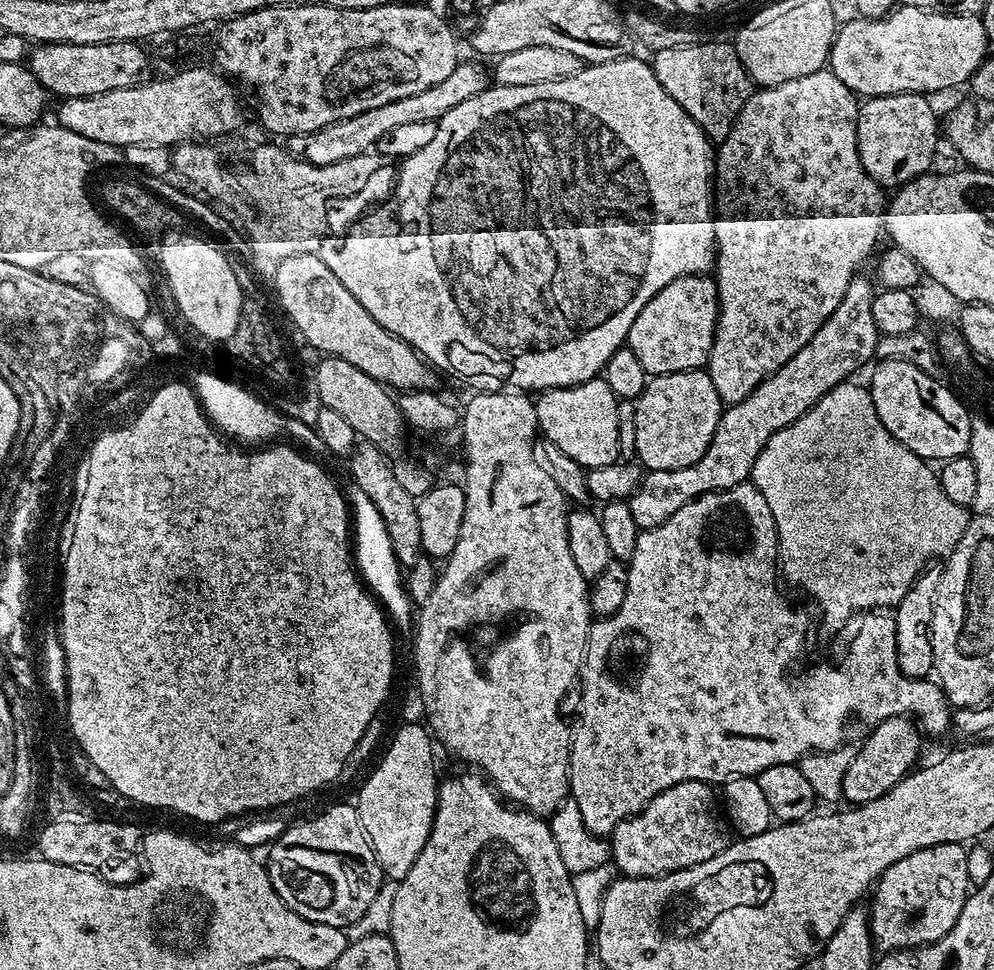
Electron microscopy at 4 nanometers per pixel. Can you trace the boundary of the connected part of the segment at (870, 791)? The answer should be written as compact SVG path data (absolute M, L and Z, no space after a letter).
M909 717L886 718L869 732L872 733L865 738L864 745L852 752L852 760L846 766L846 774L842 778L843 799L848 799L847 803L852 806L874 802L874 798L882 798L882 794L889 792L896 783L908 775L917 763L916 755L920 752L922 732Z

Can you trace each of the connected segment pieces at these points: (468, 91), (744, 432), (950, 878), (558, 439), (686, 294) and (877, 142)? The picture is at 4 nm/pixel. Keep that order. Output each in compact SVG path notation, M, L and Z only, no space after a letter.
M465 59L457 64L454 71L438 86L430 86L430 90L422 90L418 94L410 94L406 98L398 98L386 106L378 106L369 112L358 114L349 120L341 120L339 124L322 128L318 132L309 132L303 137L303 159L311 164L336 164L346 158L354 158L363 152L372 152L374 146L379 145L380 140L390 130L397 126L403 126L405 122L439 122L443 116L450 114L454 106L466 102L474 94L483 92L490 84L490 72L487 72L480 64Z
M864 274L853 276L838 310L818 326L818 334L786 362L786 366L767 376L742 402L723 409L714 438L706 454L694 464L678 471L650 470L643 475L639 487L629 497L629 507L645 514L645 523L661 524L682 506L707 492L730 489L745 483L764 444L773 432L793 424L808 412L830 390L845 383L876 352L876 323L872 313L873 281Z
M935 844L894 862L894 866L881 873L874 884L876 897L872 900L872 906L870 905L872 939L881 953L888 954L893 950L915 950L950 934L950 930L958 922L958 914L962 914L962 906L970 891L966 874L967 857L964 844Z
M602 378L587 380L585 384L576 384L572 388L549 388L543 393L541 400L535 401L536 417L540 423L539 431L544 440L549 440L562 450L562 453L580 464L584 469L610 466L620 460L618 446L618 398L610 390L610 386Z
M708 274L679 276L670 282L634 318L628 331L626 347L638 354L638 362L649 377L665 376L671 372L700 370L708 363L714 342L716 320L720 316L720 290Z
M899 92L893 96L870 96L856 114L856 145L864 173L885 190L895 190L923 176L936 156L936 116L927 95Z

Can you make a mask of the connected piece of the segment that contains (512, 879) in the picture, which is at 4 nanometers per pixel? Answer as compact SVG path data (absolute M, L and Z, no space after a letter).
M488 848L492 856L488 856L488 868L480 868L480 860L468 860L468 892L472 892L472 912L476 916L484 916L484 924L492 924L492 928L504 928L504 932L524 932L528 924L532 924L532 916L536 916L536 892L532 892L532 876L528 876L528 868L520 864L520 856L516 852L504 852L504 848Z

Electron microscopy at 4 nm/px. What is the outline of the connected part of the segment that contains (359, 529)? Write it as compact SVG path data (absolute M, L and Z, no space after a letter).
M349 483L345 487L344 493L352 509L352 541L357 571L368 590L376 596L377 601L383 606L393 625L398 630L400 628L409 633L414 626L414 605L409 598L407 585L404 581L403 567L397 561L397 556L390 544L386 524L382 520L378 508L374 506L374 502L366 495L363 488L357 484Z

